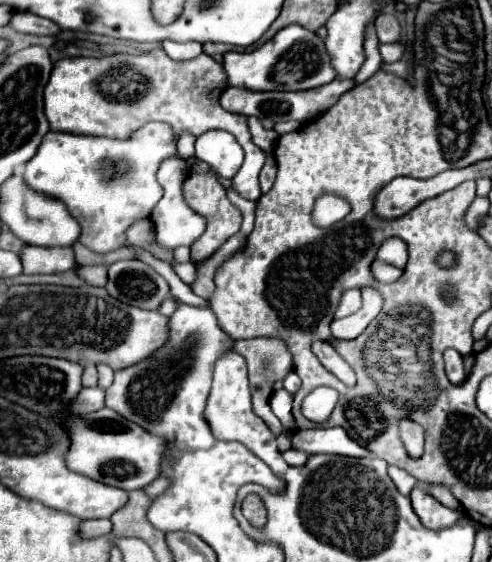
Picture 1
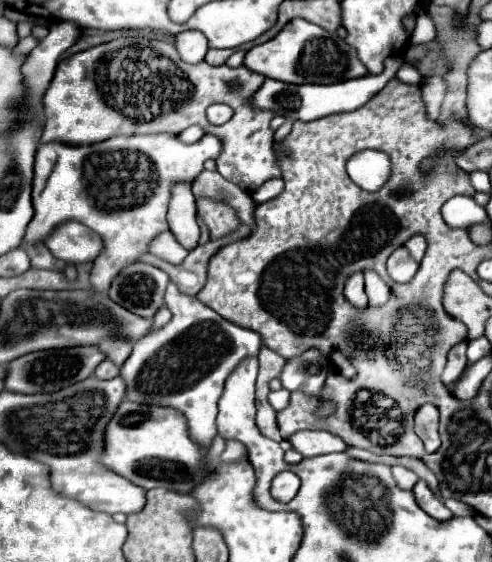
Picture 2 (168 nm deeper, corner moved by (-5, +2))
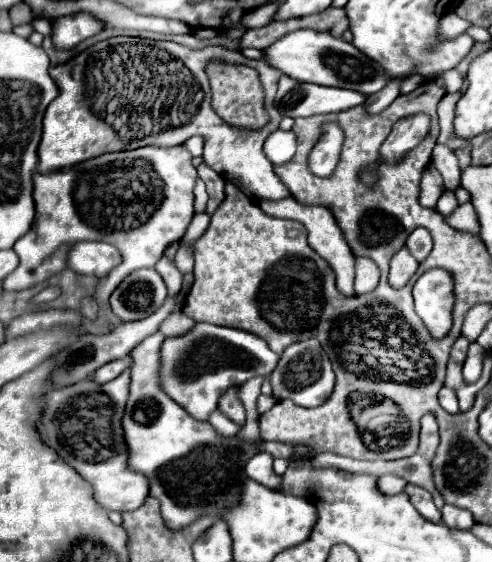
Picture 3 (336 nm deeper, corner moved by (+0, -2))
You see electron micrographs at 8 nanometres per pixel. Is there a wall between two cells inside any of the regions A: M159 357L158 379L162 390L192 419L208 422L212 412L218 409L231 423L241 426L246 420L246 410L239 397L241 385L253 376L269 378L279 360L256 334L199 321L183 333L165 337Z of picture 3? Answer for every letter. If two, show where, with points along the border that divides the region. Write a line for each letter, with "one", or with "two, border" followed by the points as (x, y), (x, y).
A: two, border (240, 386), (232, 385), (229, 387), (218, 399), (217, 408)

